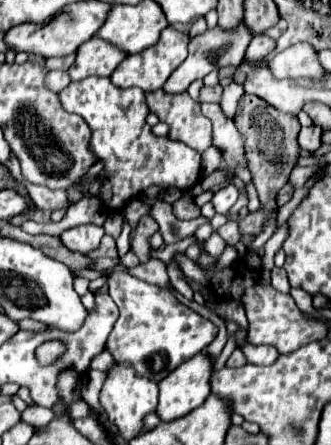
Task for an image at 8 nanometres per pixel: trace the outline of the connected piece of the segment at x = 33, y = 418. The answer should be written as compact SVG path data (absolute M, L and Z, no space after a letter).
M39 405L27 407L27 409L21 413L21 421L29 423L29 425L35 425L35 427L43 427L45 423L49 423L49 421L53 421L53 419L55 419L55 413L53 413L51 409L39 407Z

